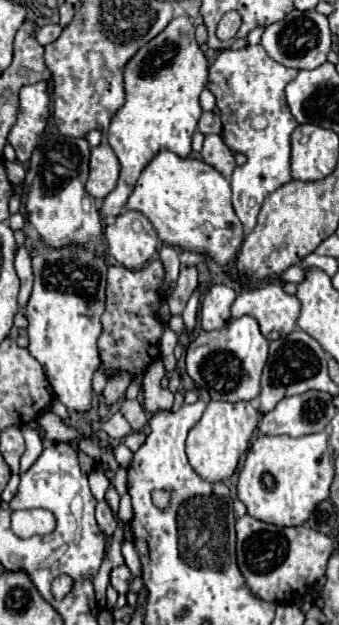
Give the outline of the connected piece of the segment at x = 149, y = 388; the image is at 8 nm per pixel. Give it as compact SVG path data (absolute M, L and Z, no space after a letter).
M155 360L143 376L143 406L147 412L155 414L159 410L169 410L173 404L173 394L161 388L161 378L165 376L165 368L161 360Z

